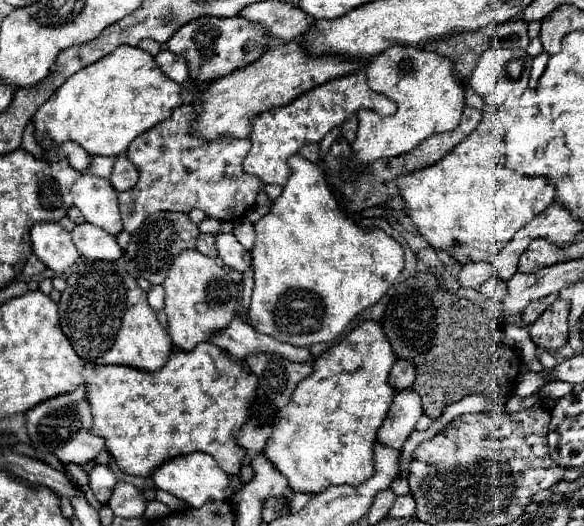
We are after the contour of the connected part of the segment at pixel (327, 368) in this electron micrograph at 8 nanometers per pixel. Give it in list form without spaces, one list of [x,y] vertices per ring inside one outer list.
[[[362,320],[342,342],[332,346],[328,352],[314,360],[314,370],[294,390],[286,408],[278,410],[272,436],[268,438],[264,452],[270,462],[286,476],[294,492],[316,494],[328,486],[350,484],[358,486],[370,478],[374,470],[374,442],[376,432],[386,418],[394,388],[388,382],[388,372],[394,366],[396,356],[386,340],[386,332],[376,320]]]

